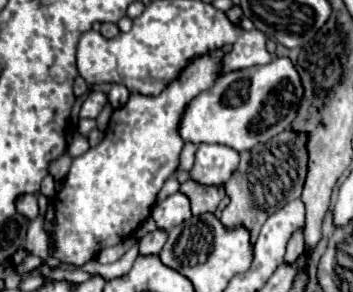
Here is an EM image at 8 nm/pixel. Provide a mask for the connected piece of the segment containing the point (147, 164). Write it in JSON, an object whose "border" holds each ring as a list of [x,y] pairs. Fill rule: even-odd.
{"border":[[[226,44],[204,56],[196,56],[158,96],[132,92],[128,102],[112,112],[104,140],[72,160],[64,186],[56,194],[56,226],[46,222],[48,234],[58,244],[56,258],[82,266],[102,248],[122,242],[150,216],[162,184],[180,164],[184,146],[180,122],[184,110],[200,92],[218,80],[222,60],[230,50],[232,46]]]}

